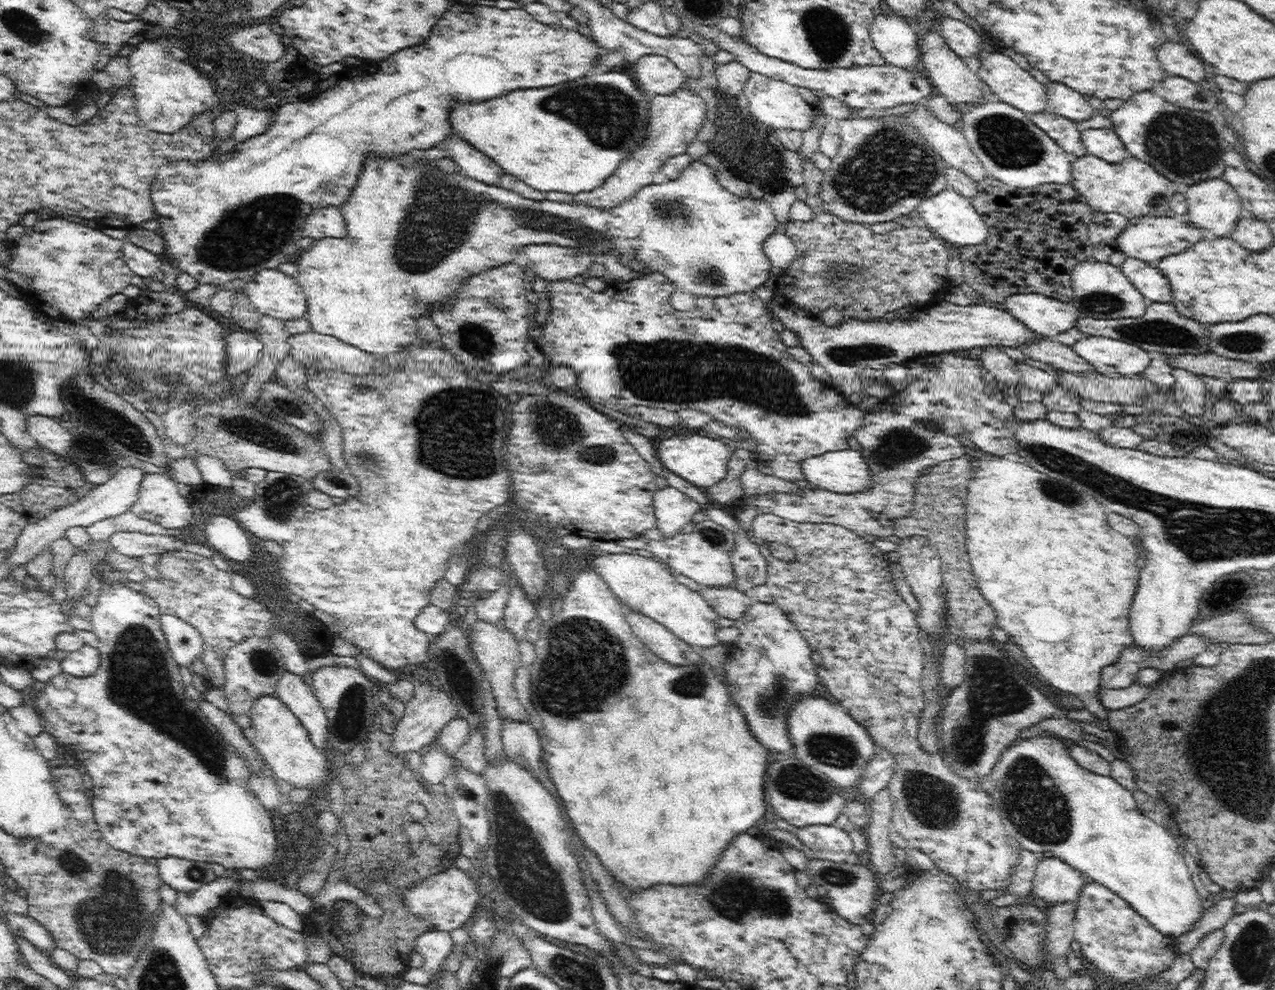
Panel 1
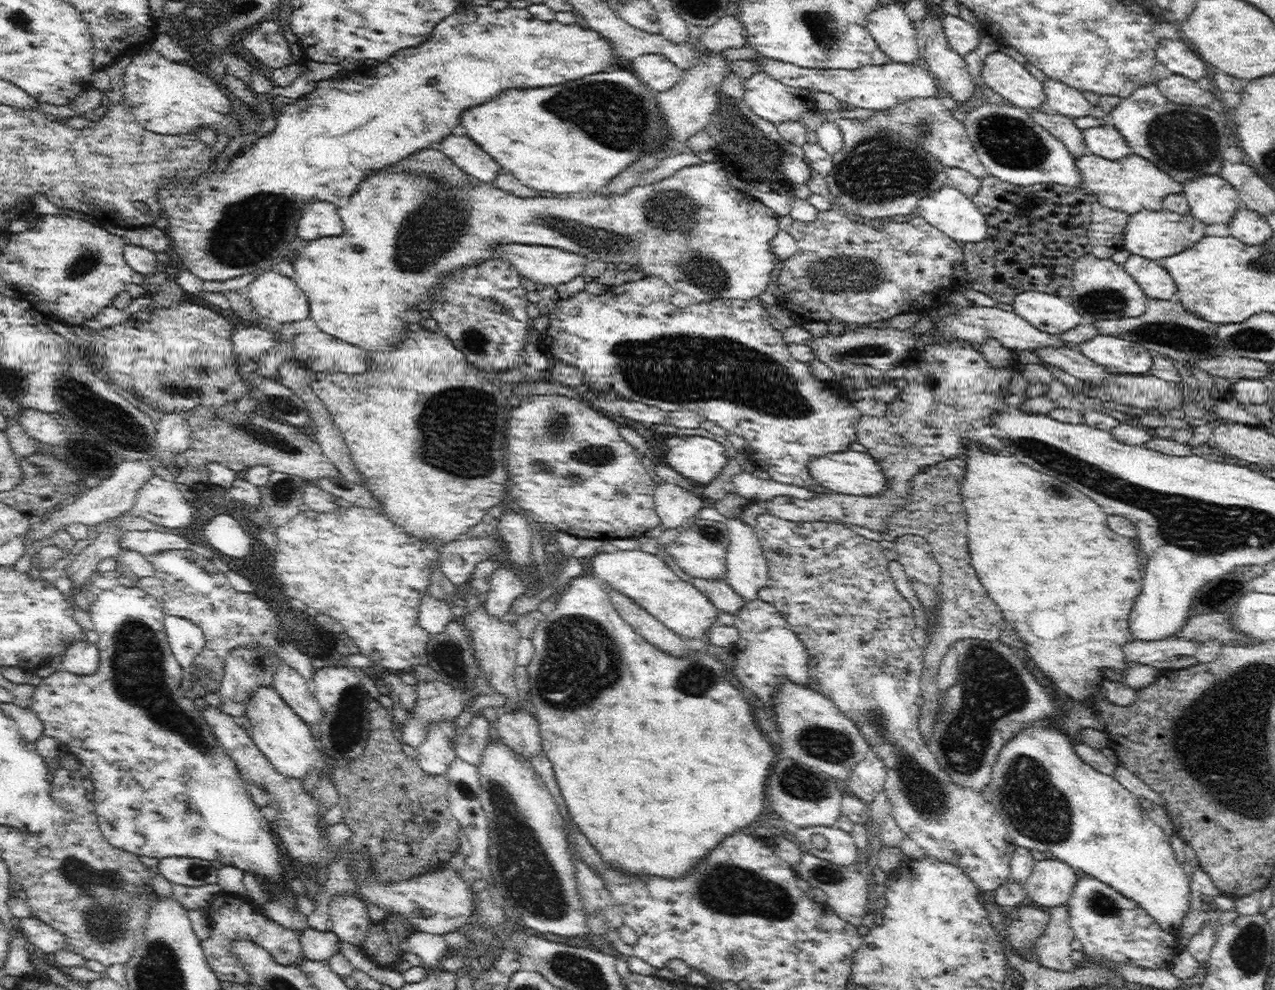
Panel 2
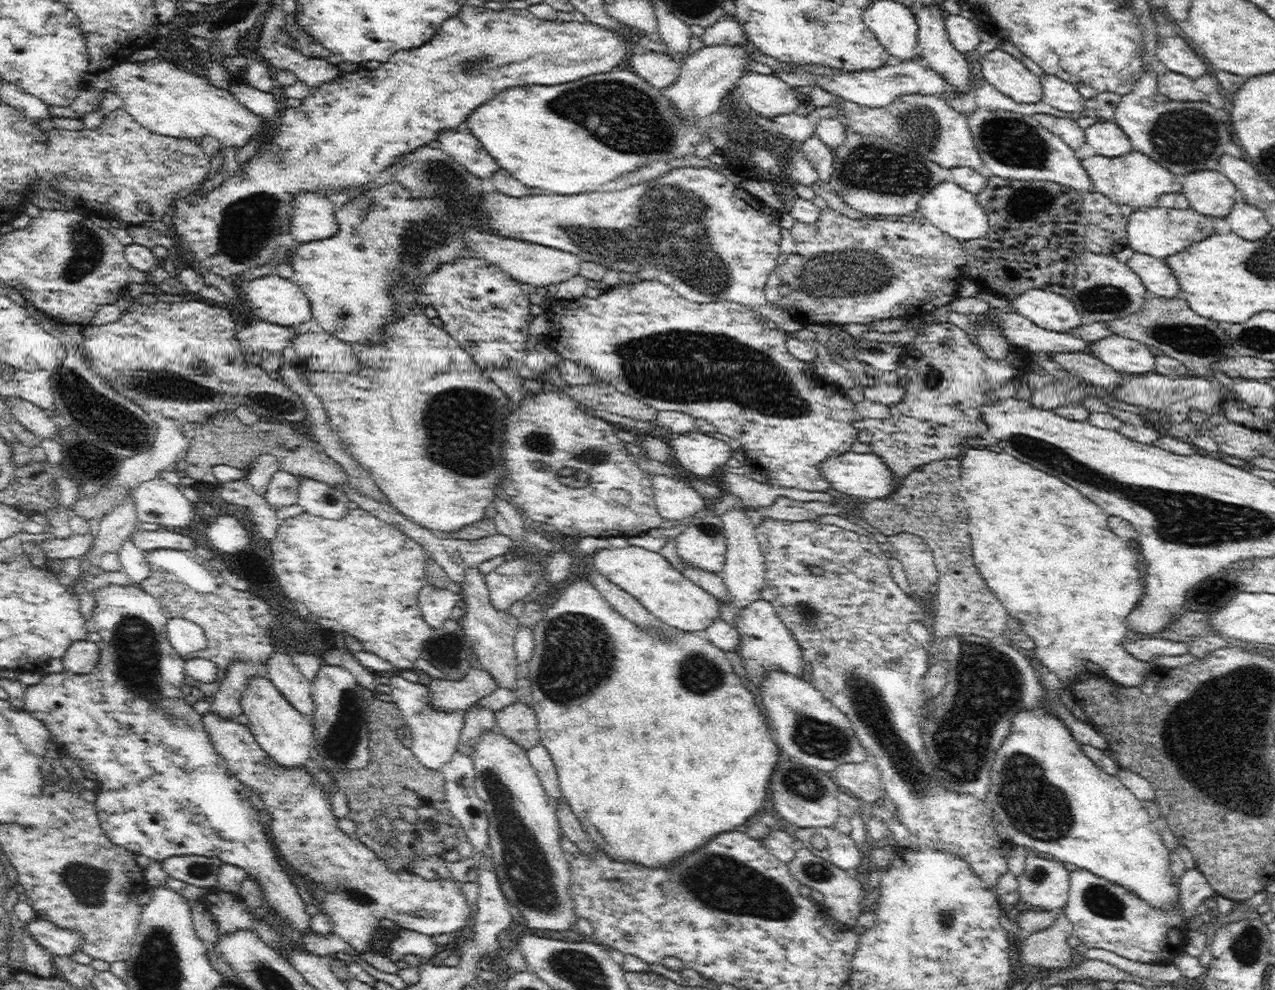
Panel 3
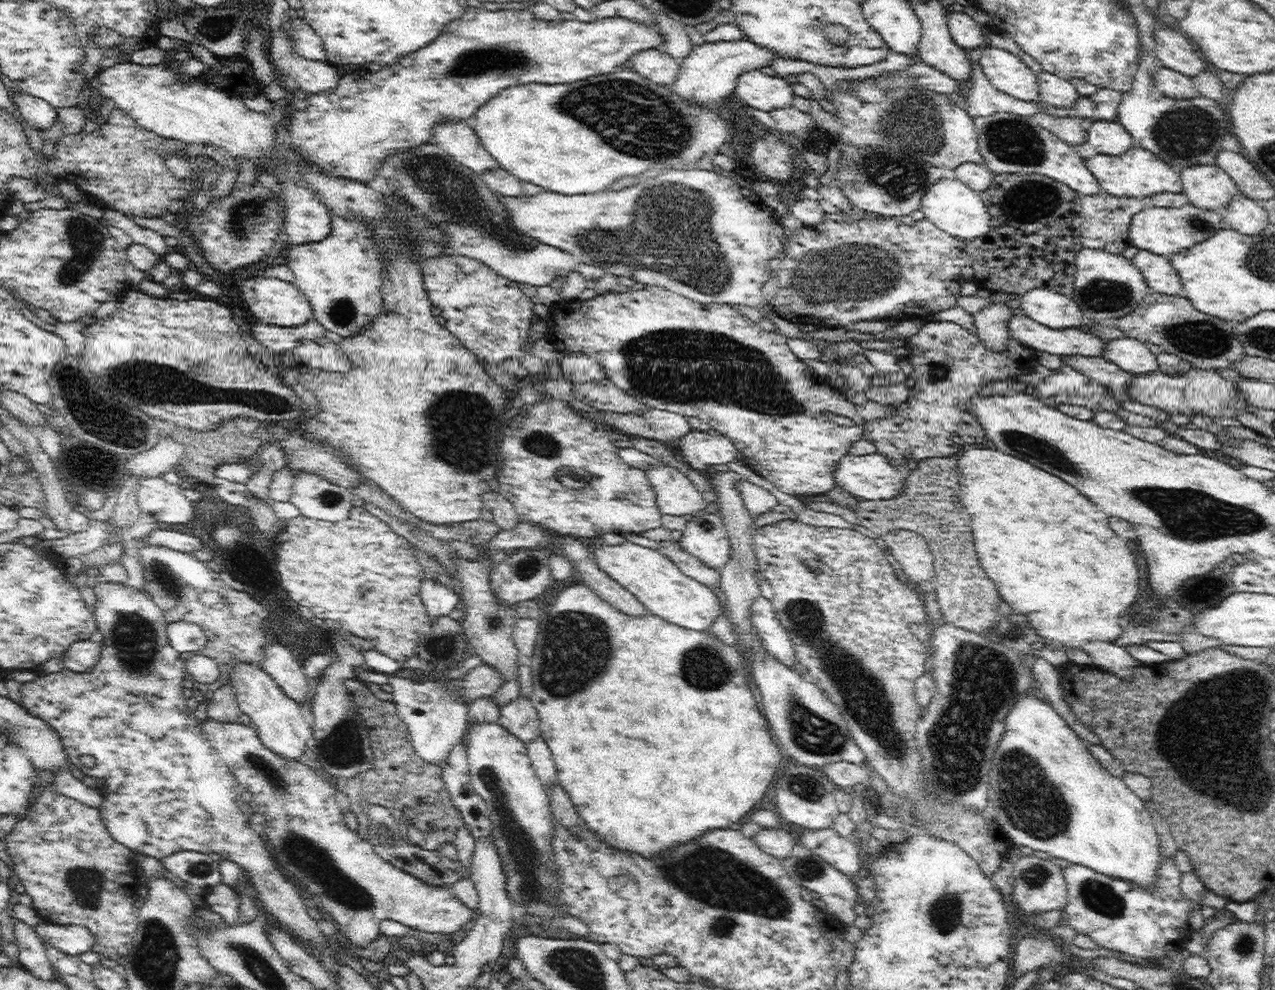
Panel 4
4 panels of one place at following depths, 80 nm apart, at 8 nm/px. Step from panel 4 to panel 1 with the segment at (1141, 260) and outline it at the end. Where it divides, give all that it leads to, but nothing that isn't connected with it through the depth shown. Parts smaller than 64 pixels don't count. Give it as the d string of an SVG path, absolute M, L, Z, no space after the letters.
M1126 257L1120 265L1122 274L1130 280L1132 286L1144 297L1147 306L1152 303L1170 303L1172 295L1168 281L1164 280L1164 275L1152 266L1142 261Z

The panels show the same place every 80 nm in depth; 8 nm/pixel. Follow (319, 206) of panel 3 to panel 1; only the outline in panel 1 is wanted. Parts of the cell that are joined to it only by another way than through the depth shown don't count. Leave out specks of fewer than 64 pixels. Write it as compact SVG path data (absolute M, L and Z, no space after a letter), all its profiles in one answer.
M329 206L322 210L307 211L307 236L322 238L344 238L347 224L340 207Z

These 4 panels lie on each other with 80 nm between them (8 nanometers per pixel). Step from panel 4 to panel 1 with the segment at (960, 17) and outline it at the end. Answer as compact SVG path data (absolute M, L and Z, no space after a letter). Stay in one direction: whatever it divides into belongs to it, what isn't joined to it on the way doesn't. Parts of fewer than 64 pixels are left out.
M945 16L940 20L939 34L954 54L960 58L976 56L984 48L984 44L977 32L962 21Z

